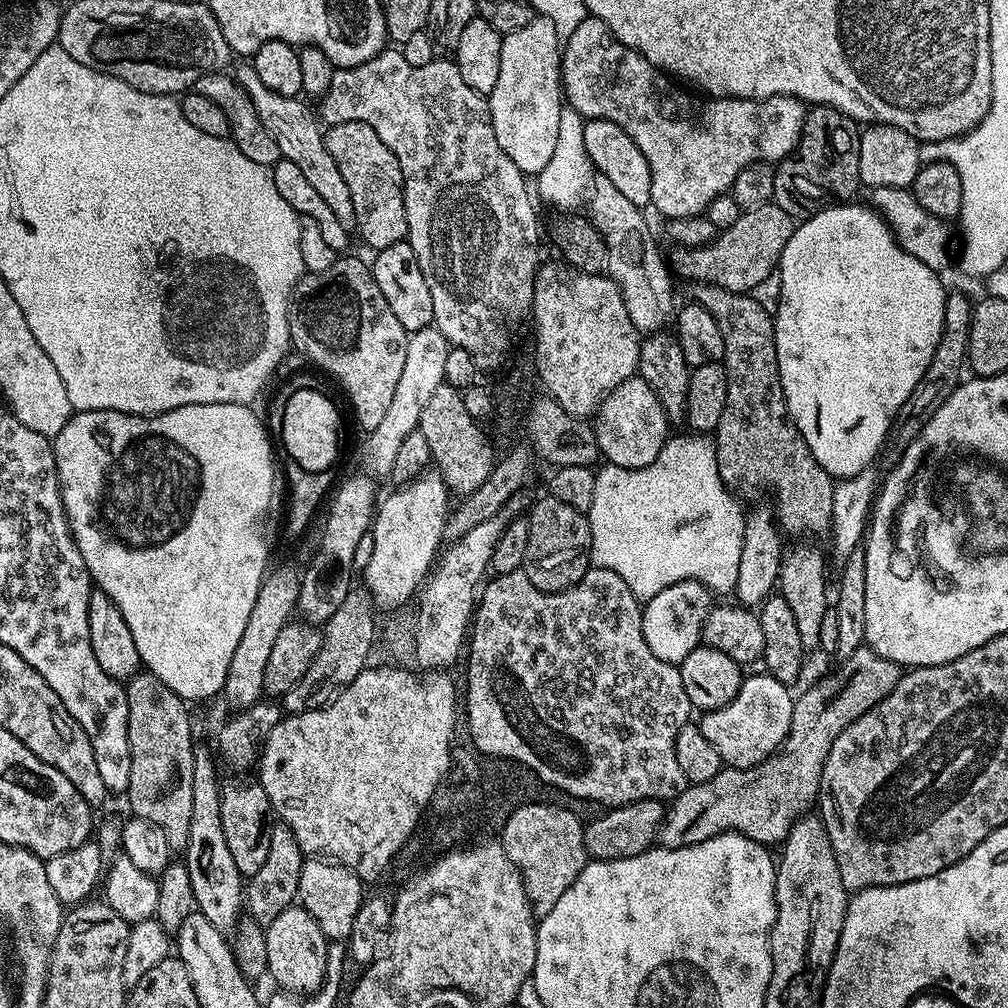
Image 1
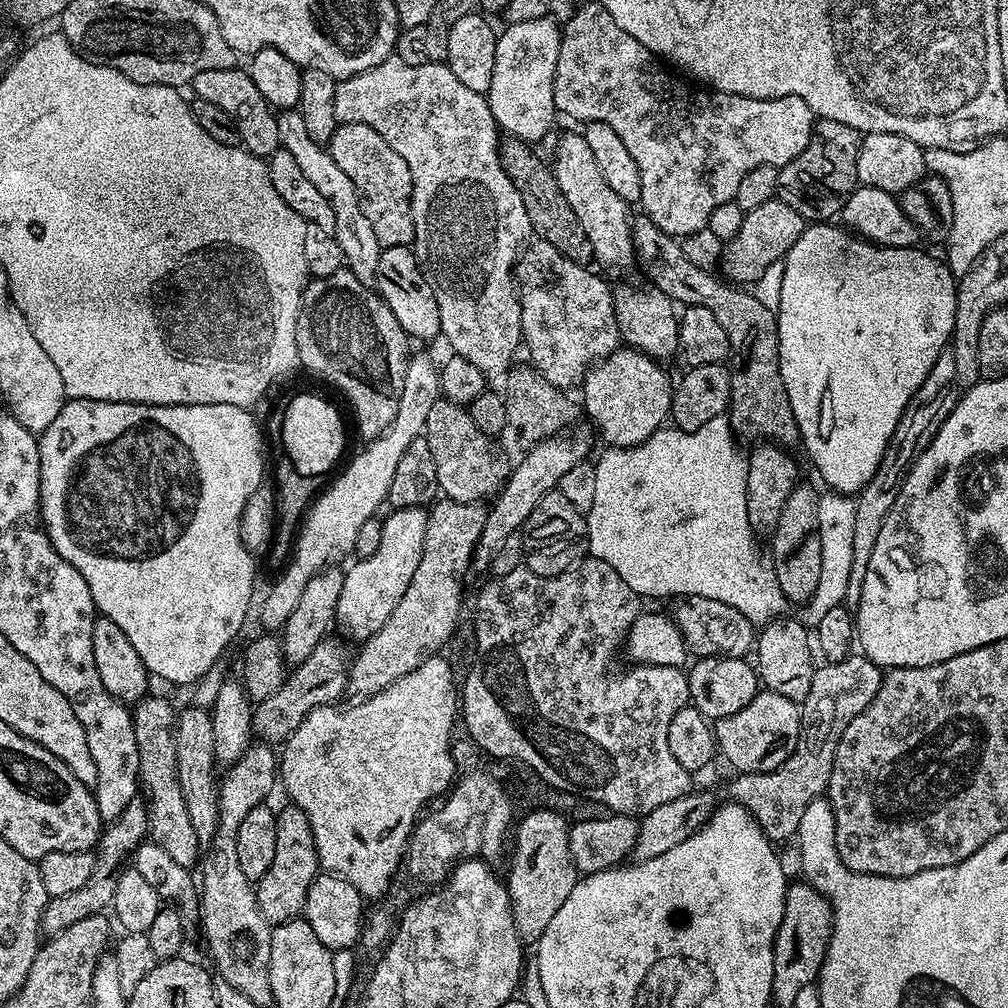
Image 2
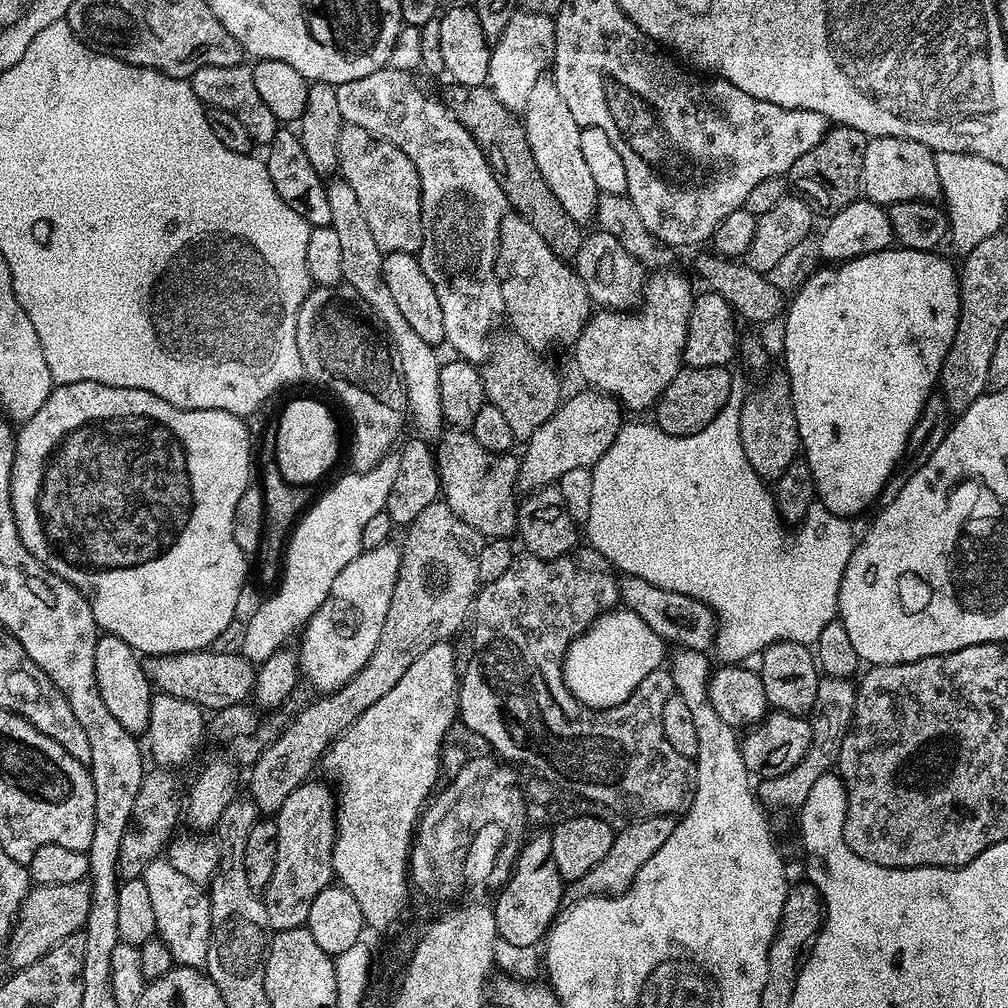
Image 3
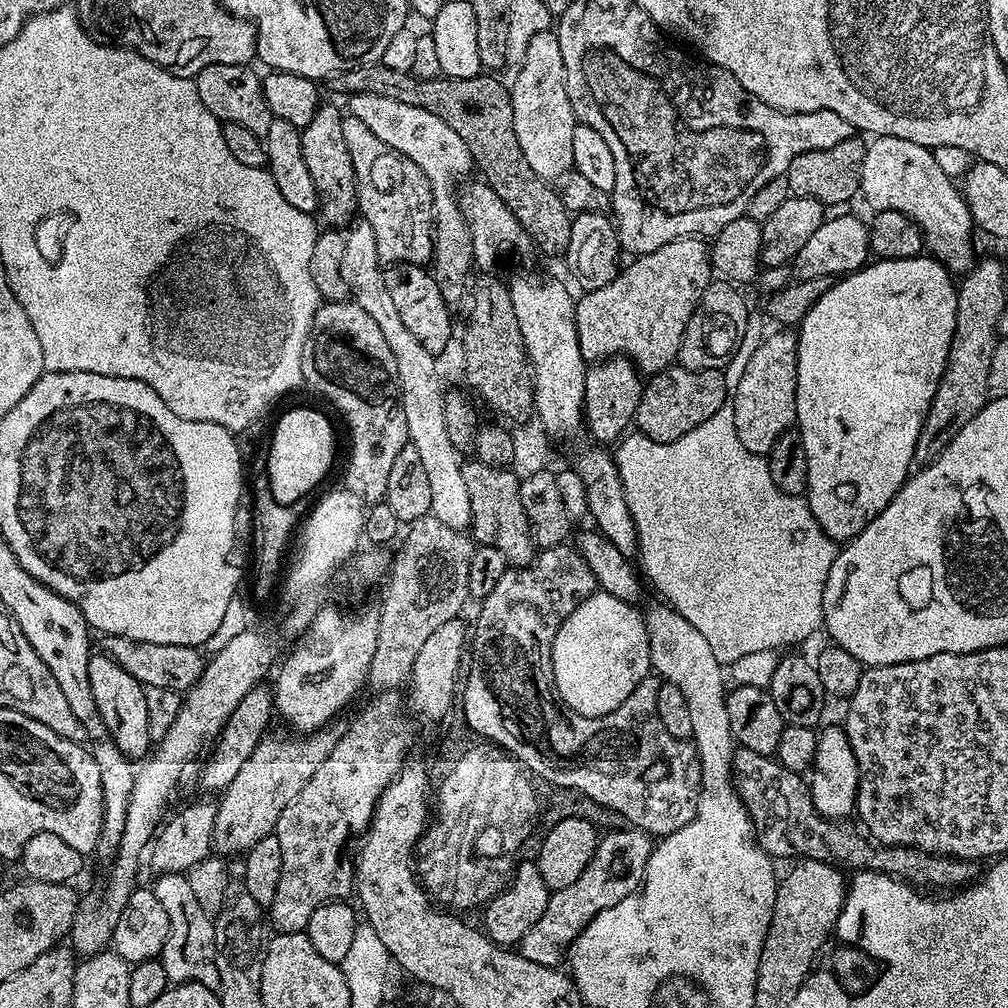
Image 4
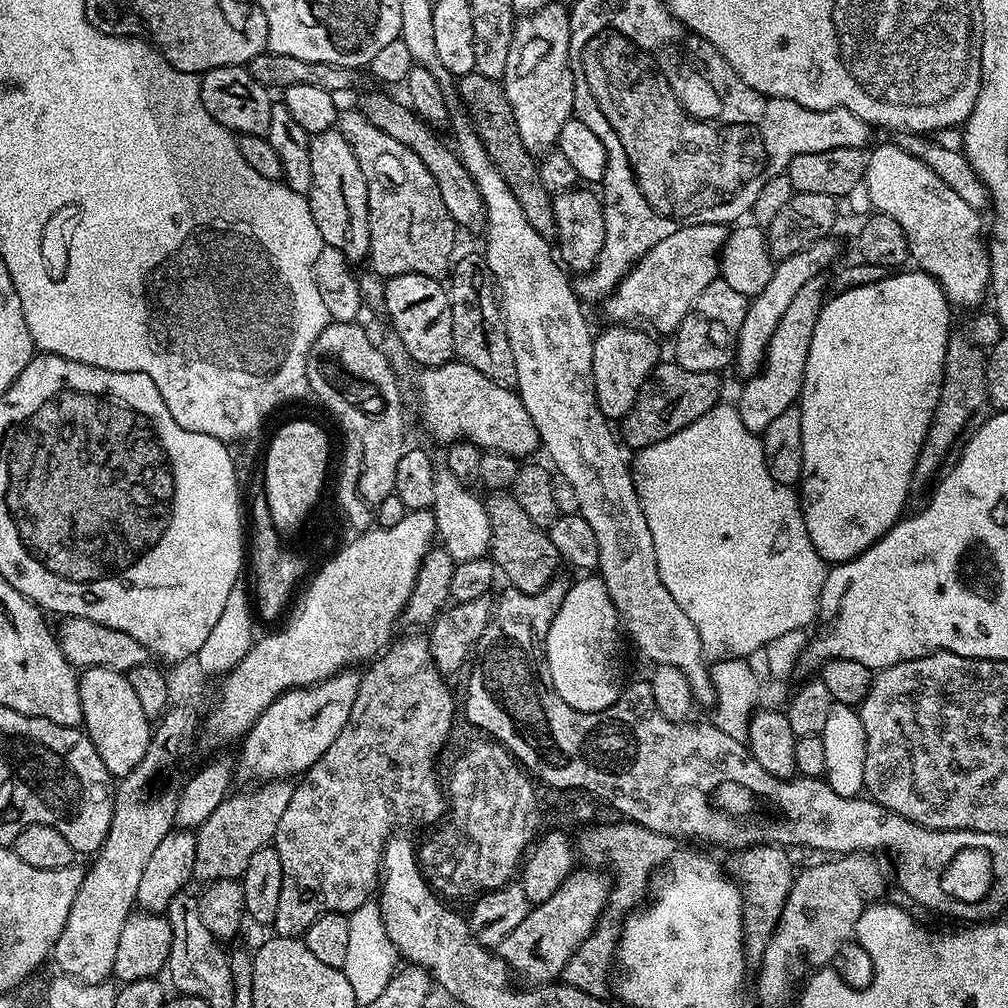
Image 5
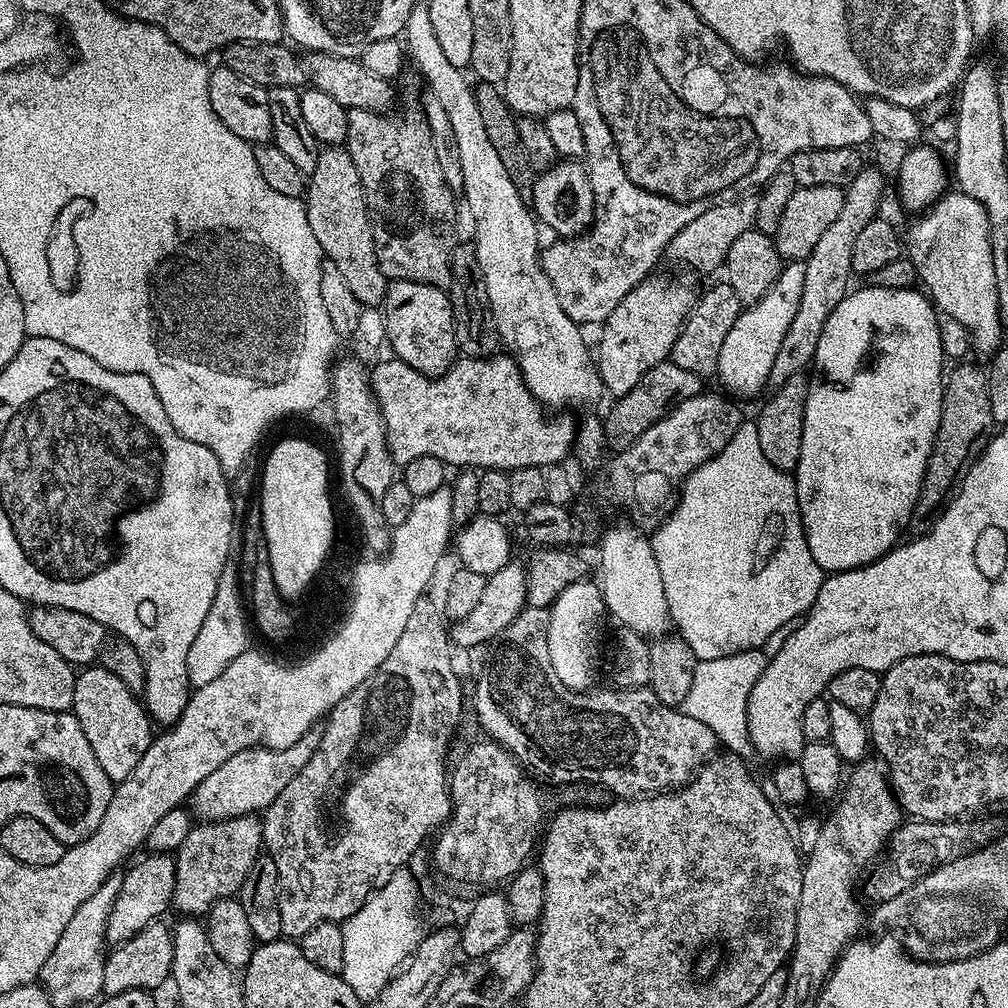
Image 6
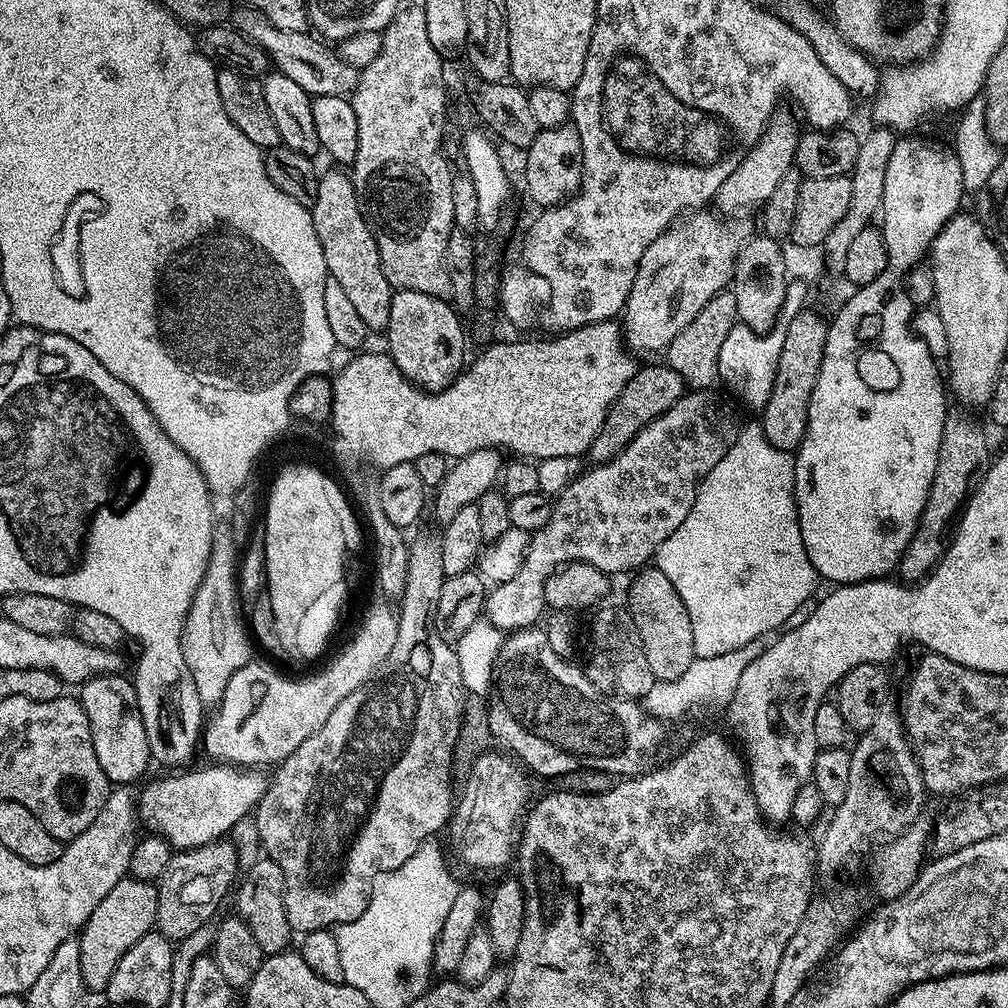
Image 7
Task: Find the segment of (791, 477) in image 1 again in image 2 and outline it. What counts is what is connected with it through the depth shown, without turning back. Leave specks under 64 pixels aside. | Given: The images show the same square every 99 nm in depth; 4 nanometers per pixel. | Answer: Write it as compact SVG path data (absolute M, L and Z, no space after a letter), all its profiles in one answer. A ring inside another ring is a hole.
M637 219L632 226L632 241L636 247L639 267L644 267L648 271L649 278L652 279L649 280L651 287L662 290L662 294L666 294L677 305L706 306L706 310L710 310L710 314L714 314L714 318L718 318L722 330L726 330L730 353L730 394L732 395L730 419L733 433L740 438L745 436L748 440L756 440L752 442L771 442L776 446L799 445L801 438L798 422L794 410L790 406L790 398L786 394L786 386L782 382L782 374L780 373L780 343L776 333L777 313L773 309L771 312L758 297L751 296L748 293L751 291L735 286L727 279L721 278L719 280L714 276L716 274L709 269L694 266L694 262L688 261L686 254L682 254L680 240L666 234L653 220Z

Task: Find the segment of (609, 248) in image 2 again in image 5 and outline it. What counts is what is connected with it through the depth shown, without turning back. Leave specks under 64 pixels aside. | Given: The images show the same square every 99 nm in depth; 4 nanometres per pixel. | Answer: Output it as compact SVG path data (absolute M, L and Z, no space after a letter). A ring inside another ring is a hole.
M556 2L542 6L542 10L531 12L528 16L520 16L516 22L514 38L510 42L510 55L506 58L503 86L506 98L510 102L510 110L514 110L514 122L518 126L518 134L522 134L522 146L533 154L543 154L557 147L560 131L567 120L573 119L574 113L574 78L572 64L568 60L570 54L570 18L569 9Z

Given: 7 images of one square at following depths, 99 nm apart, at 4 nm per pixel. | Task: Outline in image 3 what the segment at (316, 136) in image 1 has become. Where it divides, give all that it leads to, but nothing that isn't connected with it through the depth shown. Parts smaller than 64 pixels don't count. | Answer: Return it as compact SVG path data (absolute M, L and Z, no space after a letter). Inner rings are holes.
M343 178L333 179L327 185L327 190L332 211L330 227L334 230L334 234L338 234L342 245L343 283L353 288L372 307L376 317L384 323L384 328L390 334L402 362L402 378L408 395L411 423L416 423L416 428L420 431L417 433L428 438L435 437L445 427L442 398L438 398L441 357L436 357L437 349L430 342L425 342L406 323L406 317L399 312L394 297L390 295L390 290L386 287L386 278L382 278L382 262L385 253L378 250L378 242L374 242L374 234L370 234L370 225L362 215L362 206L354 195L354 190L350 190L347 180Z

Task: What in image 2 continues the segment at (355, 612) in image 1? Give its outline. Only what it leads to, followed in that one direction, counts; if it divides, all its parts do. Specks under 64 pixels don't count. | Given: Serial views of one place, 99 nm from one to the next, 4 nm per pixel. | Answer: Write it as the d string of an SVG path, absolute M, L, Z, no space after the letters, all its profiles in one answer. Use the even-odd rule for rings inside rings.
M326 638L318 646L314 646L314 654L306 658L306 662L295 665L284 684L270 698L259 701L252 709L252 731L263 743L269 746L283 745L284 741L302 726L304 719L316 708L332 706L341 695L345 695L348 686L348 669L350 656L333 638Z

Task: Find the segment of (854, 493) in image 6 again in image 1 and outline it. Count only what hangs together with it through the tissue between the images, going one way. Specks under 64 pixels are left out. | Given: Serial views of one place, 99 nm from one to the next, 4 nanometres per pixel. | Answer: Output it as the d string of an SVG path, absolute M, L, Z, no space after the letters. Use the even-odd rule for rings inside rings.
M845 202L833 204L831 208L822 208L793 227L790 242L786 242L780 255L780 305L774 308L776 357L788 412L798 426L806 446L810 446L810 454L814 454L822 470L826 470L834 478L853 476L877 463L876 453L889 439L896 415L900 413L900 408L908 401L910 394L914 394L914 386L922 382L922 374L926 374L926 366L930 366L930 358L934 358L935 344L938 338L942 338L944 321L946 287L944 288L943 282L940 281L941 277L934 270L930 270L930 266L918 262L914 254L906 254L906 250L900 248L888 223L880 217L875 208L856 203Z

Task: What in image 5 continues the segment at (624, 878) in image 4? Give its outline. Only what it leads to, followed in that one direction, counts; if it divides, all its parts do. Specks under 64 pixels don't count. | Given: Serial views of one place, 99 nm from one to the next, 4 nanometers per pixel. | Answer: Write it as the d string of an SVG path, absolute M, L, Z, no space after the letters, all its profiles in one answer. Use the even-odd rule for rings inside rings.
M580 866L569 874L554 890L546 902L529 907L526 918L506 938L502 938L498 954L508 963L509 969L525 976L527 983L539 986L552 981L563 973L566 962L582 942L596 928L608 906L610 884L604 881L605 873L596 866Z

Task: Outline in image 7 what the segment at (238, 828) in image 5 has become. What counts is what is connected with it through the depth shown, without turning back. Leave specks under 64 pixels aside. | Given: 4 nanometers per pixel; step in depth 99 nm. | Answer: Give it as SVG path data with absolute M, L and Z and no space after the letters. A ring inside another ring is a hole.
M228 838L177 851L170 858L166 870L162 870L156 884L158 914L155 931L173 942L185 940L190 934L201 931L207 925L204 923L215 914L216 907L223 902L228 887L230 892L237 881L241 868L240 853L236 851L235 843Z

